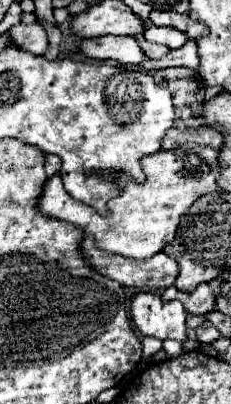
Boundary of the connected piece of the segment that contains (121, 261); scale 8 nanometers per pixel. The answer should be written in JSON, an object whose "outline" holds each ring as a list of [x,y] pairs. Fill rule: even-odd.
{"outline":[[[90,236],[82,240],[80,252],[82,252],[82,258],[88,262],[88,266],[98,270],[98,274],[102,274],[102,276],[106,276],[110,280],[116,280],[122,286],[132,286],[132,288],[138,288],[138,290],[154,290],[154,292],[166,290],[168,286],[174,284],[174,278],[178,274],[178,264],[174,262],[174,258],[166,256],[164,252],[158,252],[148,260],[134,260],[134,258],[126,258],[126,256],[108,254],[104,250],[98,250]]]}

